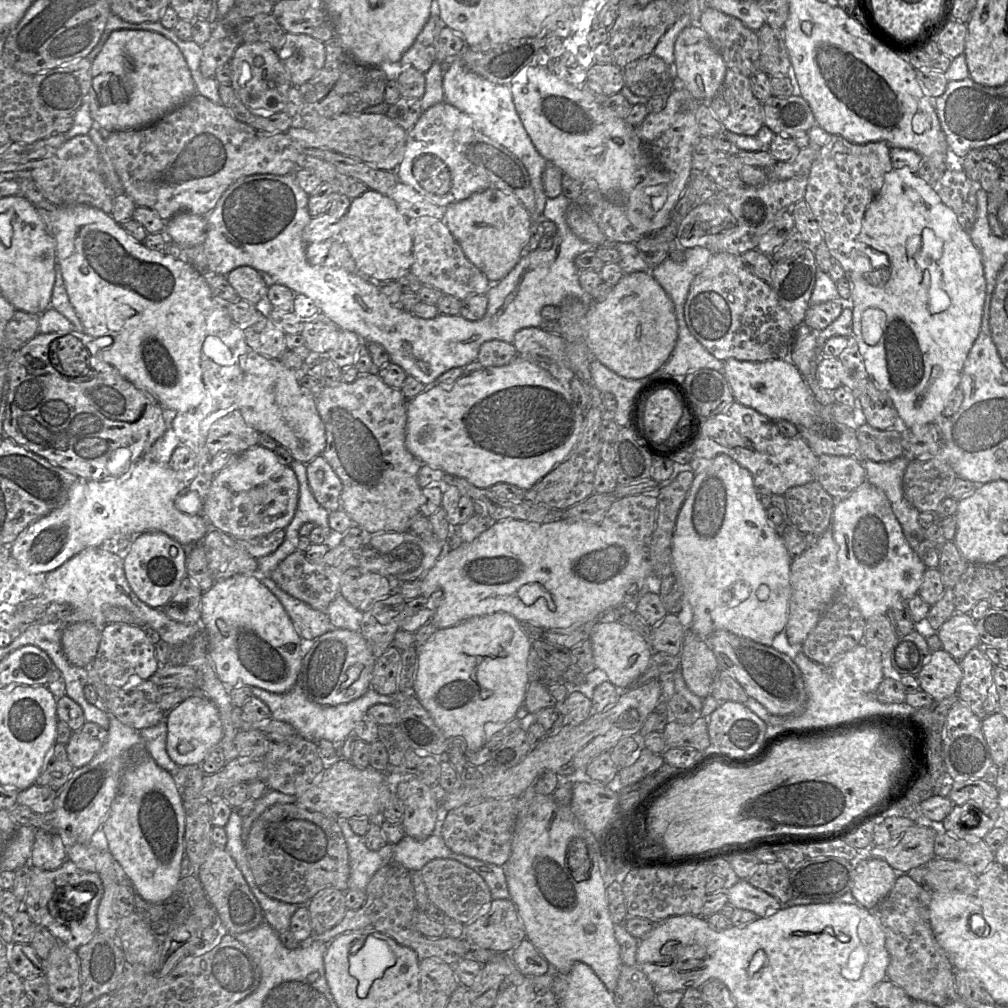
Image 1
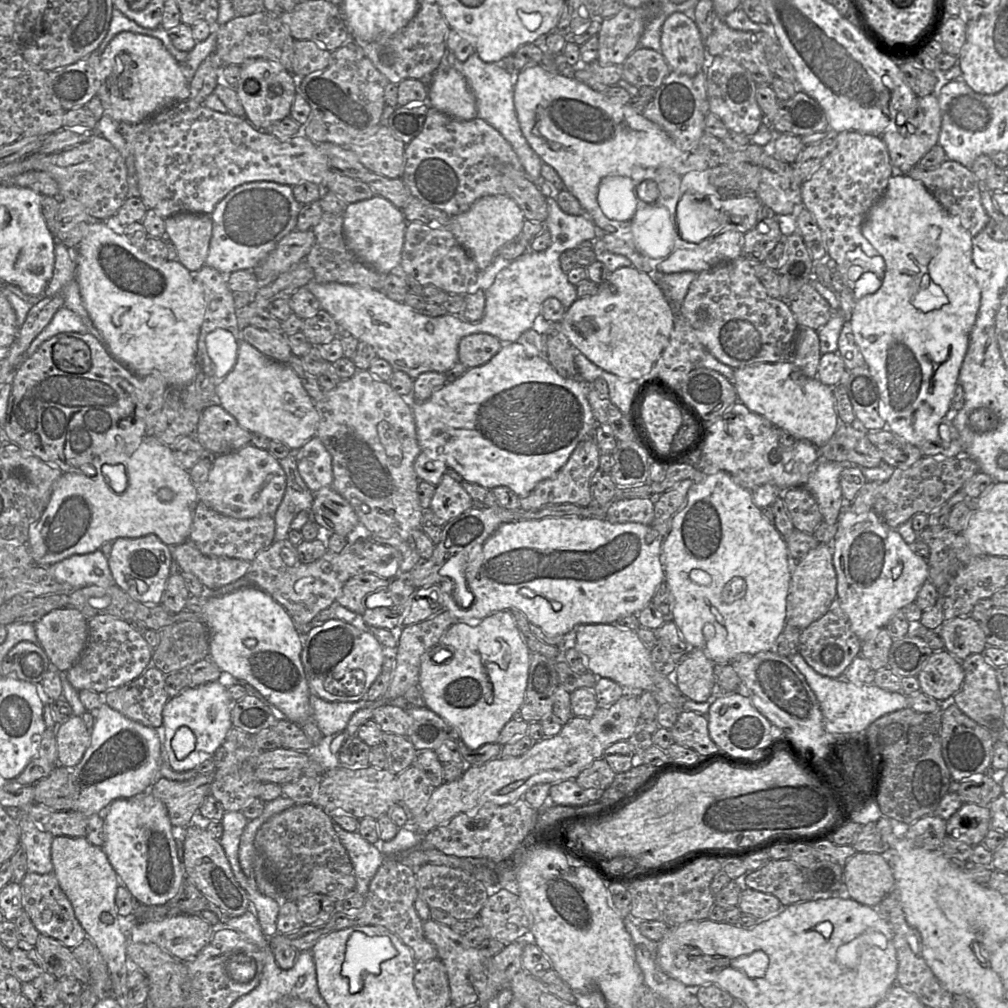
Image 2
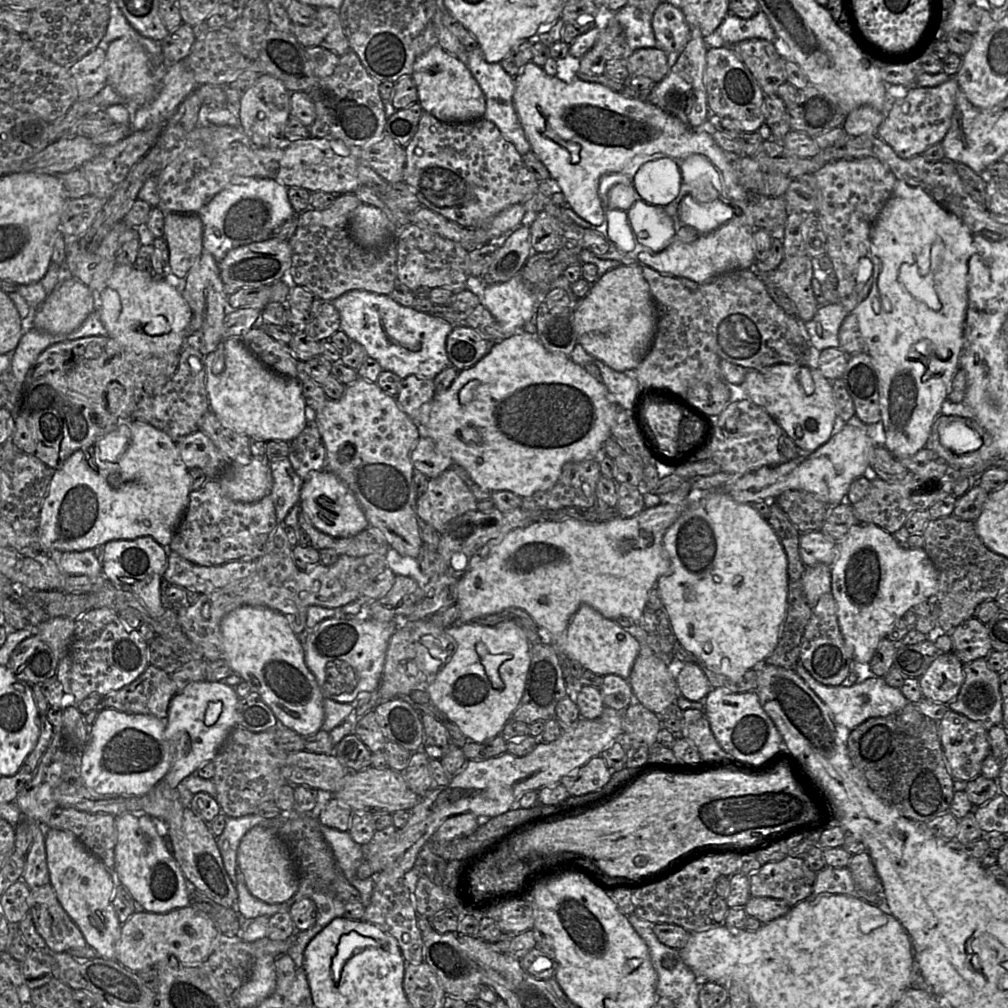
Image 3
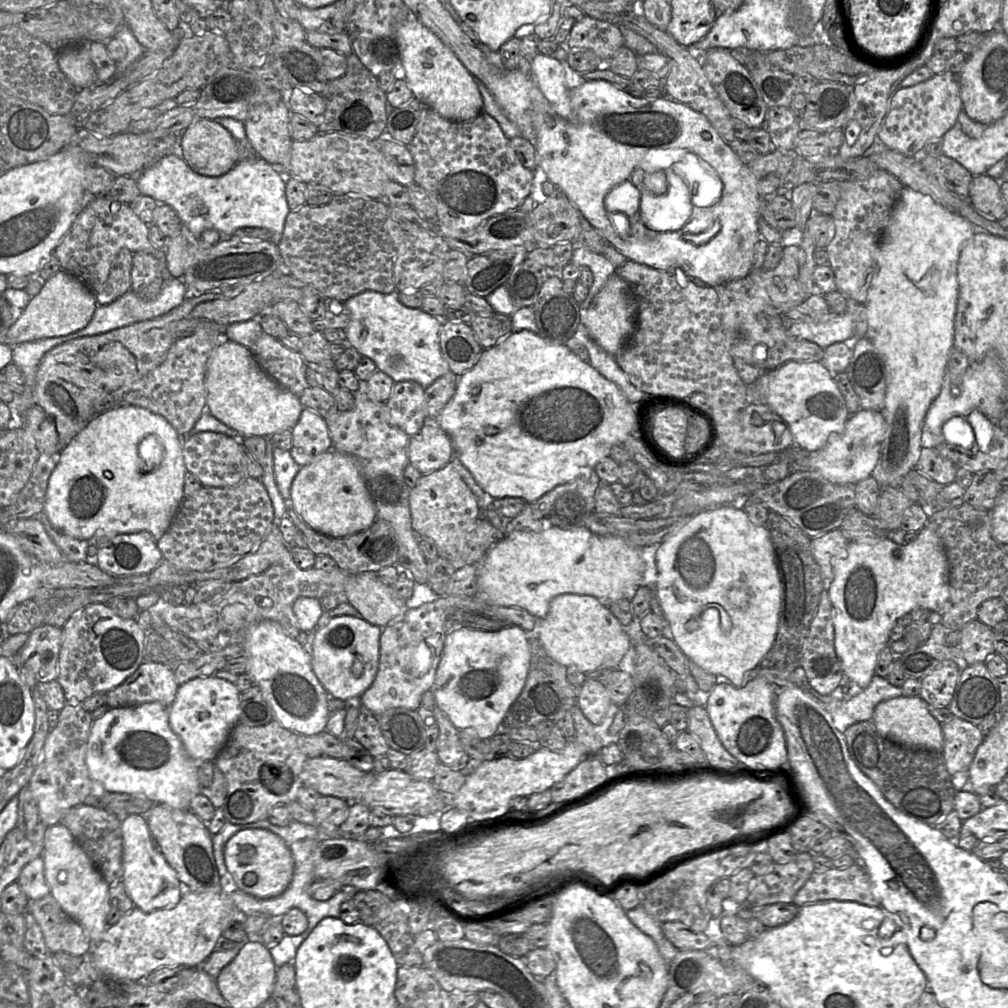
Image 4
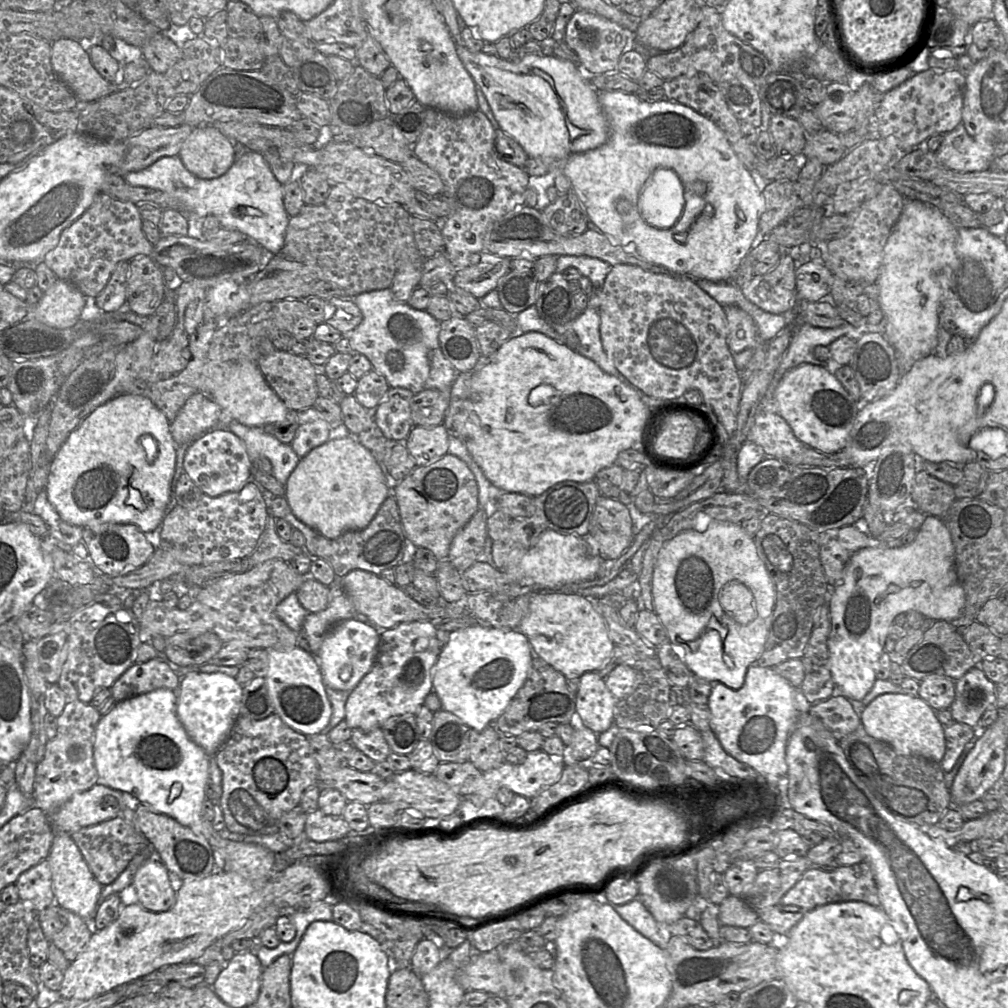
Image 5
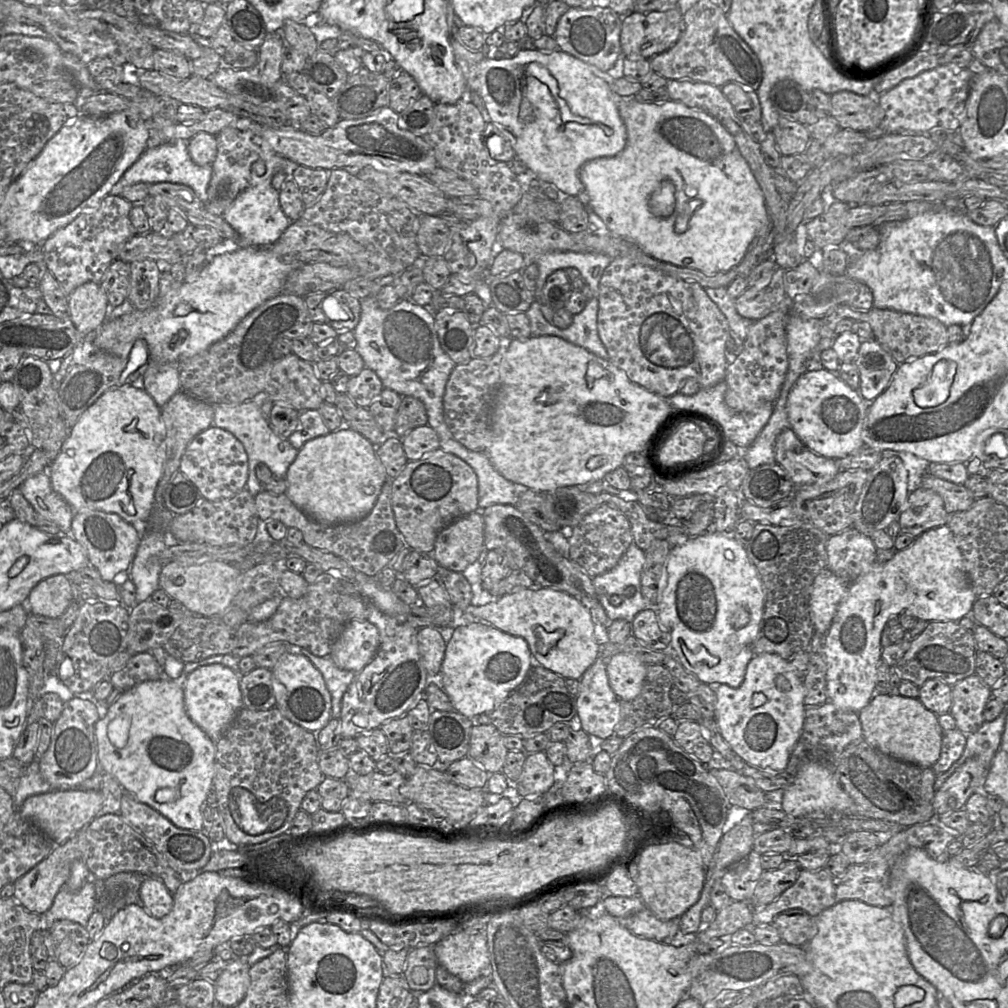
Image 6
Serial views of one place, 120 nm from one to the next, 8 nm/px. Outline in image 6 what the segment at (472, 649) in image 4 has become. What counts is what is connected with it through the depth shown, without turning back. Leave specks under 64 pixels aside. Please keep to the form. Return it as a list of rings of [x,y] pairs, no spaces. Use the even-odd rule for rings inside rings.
[[[476,622],[455,625],[447,635],[438,683],[449,696],[454,710],[471,719],[494,711],[523,681],[533,665],[538,663],[522,637]]]

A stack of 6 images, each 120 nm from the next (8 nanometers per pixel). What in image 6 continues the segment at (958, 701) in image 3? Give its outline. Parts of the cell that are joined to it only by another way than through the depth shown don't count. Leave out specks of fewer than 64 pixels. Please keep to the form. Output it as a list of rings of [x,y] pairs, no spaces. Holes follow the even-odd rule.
[[[975,673],[959,682],[952,687],[953,705],[950,714],[956,720],[957,729],[966,735],[978,731],[984,720],[984,708],[992,697],[992,689],[987,686],[982,679]]]

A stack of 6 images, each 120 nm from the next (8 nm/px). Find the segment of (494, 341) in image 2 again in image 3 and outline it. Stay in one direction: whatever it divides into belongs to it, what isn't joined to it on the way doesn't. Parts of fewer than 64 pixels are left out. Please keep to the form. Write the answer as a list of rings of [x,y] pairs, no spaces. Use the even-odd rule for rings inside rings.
[[[465,324],[454,325],[446,340],[451,366],[461,371],[475,365],[490,351],[493,343]]]

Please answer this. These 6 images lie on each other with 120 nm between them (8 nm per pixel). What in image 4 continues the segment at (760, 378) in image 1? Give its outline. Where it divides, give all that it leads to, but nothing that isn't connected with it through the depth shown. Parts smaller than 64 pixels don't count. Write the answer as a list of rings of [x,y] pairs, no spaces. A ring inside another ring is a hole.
[[[788,361],[766,373],[766,404],[788,424],[798,447],[809,453],[815,452],[832,436],[843,432],[850,414],[834,378],[821,362]]]

